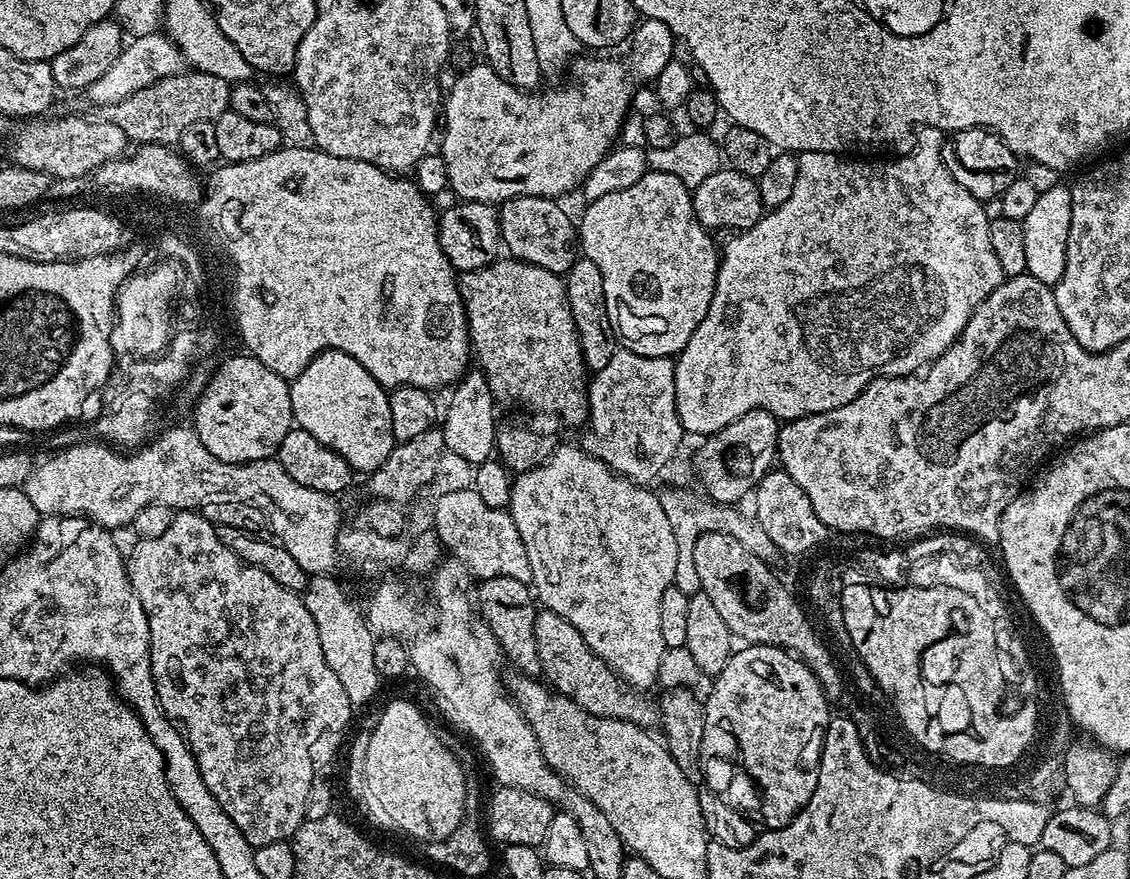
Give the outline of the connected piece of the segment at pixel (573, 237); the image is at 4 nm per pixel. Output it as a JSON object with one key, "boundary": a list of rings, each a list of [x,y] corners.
{"boundary":[[[519,196],[503,201],[499,205],[500,239],[509,257],[525,260],[534,266],[542,266],[542,270],[550,270],[557,274],[567,273],[578,258],[578,232],[574,220],[564,213],[563,203],[547,196]]]}

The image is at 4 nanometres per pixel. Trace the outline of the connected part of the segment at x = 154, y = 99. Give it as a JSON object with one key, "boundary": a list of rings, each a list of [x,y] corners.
{"boundary":[[[181,70],[177,76],[167,76],[156,84],[146,86],[130,98],[122,98],[122,102],[111,105],[106,116],[126,134],[129,141],[137,145],[166,144],[175,145],[180,139],[182,130],[190,126],[190,122],[199,120],[216,120],[229,111],[228,99],[232,89],[229,81],[214,78],[214,74],[206,74],[195,70]]]}

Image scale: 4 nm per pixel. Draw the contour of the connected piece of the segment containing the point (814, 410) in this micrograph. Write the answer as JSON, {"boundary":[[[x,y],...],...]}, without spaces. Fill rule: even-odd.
{"boundary":[[[921,128],[915,133],[911,150],[897,155],[895,158],[849,158],[839,152],[802,152],[796,156],[798,182],[794,182],[794,194],[790,194],[790,198],[786,198],[786,202],[782,202],[776,208],[765,211],[754,226],[737,231],[736,236],[723,245],[720,265],[718,266],[718,278],[714,286],[714,298],[710,298],[710,310],[706,310],[706,318],[702,318],[702,322],[698,322],[698,330],[694,330],[694,334],[690,334],[686,346],[680,351],[680,355],[675,357],[674,394],[676,395],[676,417],[680,419],[680,425],[683,426],[685,433],[692,434],[692,432],[697,432],[697,437],[707,438],[713,432],[721,432],[730,422],[742,418],[742,414],[746,414],[755,408],[766,408],[784,422],[791,422],[798,419],[799,416],[813,416],[819,412],[829,412],[838,406],[846,406],[846,402],[858,398],[861,390],[870,381],[877,380],[880,376],[910,376],[921,371],[925,366],[939,358],[943,352],[946,352],[951,344],[960,339],[962,330],[966,326],[966,322],[974,314],[976,307],[999,284],[1003,284],[1006,277],[1002,266],[998,266],[998,258],[994,258],[994,250],[990,246],[990,226],[983,213],[981,200],[974,198],[974,194],[970,194],[970,190],[966,190],[966,186],[958,186],[958,182],[954,182],[954,174],[950,174],[950,170],[946,170],[946,166],[942,162],[942,146],[944,145],[945,135],[946,133],[941,128]]]}

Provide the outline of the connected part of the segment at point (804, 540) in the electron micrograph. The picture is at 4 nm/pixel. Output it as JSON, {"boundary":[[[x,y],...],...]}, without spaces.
{"boundary":[[[770,470],[760,479],[755,491],[758,498],[758,520],[762,522],[767,537],[781,548],[785,557],[800,556],[818,547],[830,536],[829,528],[824,525],[822,518],[818,518],[814,506],[810,506],[810,498],[806,498],[802,486],[798,486],[790,474],[783,470]]]}

